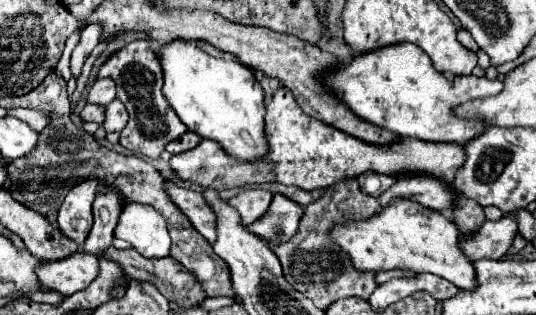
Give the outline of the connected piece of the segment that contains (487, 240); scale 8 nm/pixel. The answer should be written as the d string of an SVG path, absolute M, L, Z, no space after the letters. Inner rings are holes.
M502 216L502 220L498 222L486 220L476 232L462 234L458 242L460 250L464 250L464 256L472 262L480 258L500 260L510 248L516 232L516 220L512 216Z

